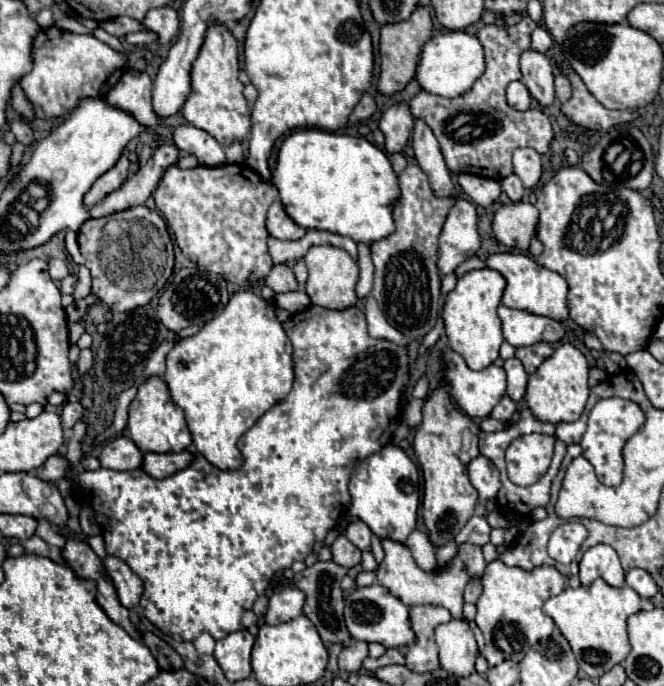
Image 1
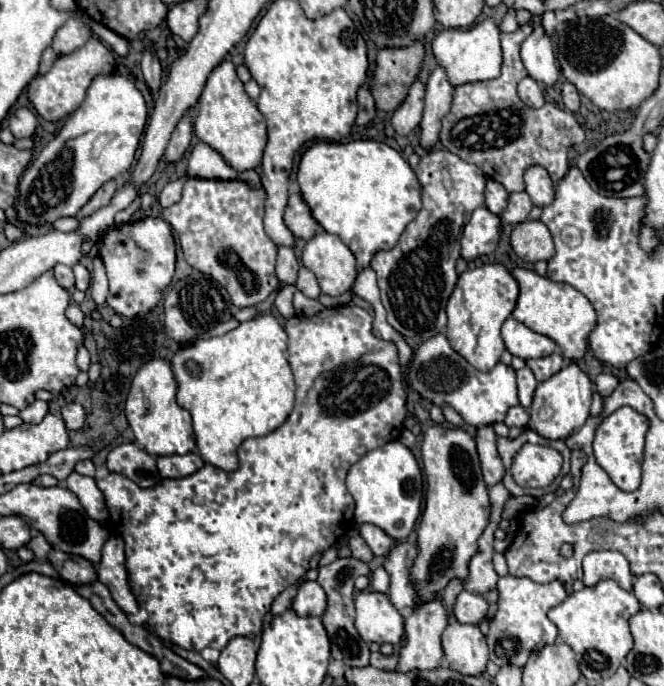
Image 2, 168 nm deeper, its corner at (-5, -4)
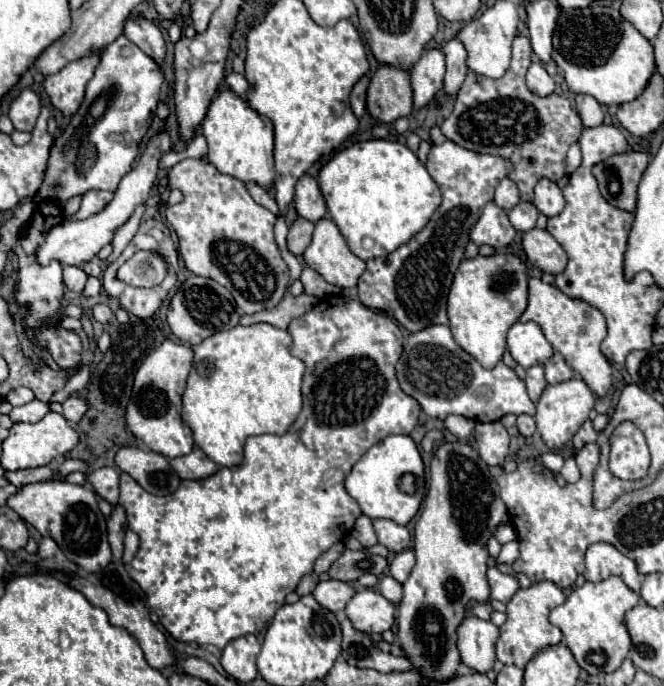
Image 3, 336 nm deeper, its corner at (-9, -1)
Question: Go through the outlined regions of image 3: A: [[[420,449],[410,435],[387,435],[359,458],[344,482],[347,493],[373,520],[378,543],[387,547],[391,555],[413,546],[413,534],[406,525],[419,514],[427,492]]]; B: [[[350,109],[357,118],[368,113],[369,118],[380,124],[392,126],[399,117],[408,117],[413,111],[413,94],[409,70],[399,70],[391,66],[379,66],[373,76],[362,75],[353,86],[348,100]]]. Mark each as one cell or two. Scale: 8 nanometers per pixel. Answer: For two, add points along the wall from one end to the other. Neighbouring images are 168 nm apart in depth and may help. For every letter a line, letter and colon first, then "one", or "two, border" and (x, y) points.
A: two, border (373, 520), (375, 518), (390, 518), (405, 526)
B: two, border (370, 76), (365, 96), (366, 111)

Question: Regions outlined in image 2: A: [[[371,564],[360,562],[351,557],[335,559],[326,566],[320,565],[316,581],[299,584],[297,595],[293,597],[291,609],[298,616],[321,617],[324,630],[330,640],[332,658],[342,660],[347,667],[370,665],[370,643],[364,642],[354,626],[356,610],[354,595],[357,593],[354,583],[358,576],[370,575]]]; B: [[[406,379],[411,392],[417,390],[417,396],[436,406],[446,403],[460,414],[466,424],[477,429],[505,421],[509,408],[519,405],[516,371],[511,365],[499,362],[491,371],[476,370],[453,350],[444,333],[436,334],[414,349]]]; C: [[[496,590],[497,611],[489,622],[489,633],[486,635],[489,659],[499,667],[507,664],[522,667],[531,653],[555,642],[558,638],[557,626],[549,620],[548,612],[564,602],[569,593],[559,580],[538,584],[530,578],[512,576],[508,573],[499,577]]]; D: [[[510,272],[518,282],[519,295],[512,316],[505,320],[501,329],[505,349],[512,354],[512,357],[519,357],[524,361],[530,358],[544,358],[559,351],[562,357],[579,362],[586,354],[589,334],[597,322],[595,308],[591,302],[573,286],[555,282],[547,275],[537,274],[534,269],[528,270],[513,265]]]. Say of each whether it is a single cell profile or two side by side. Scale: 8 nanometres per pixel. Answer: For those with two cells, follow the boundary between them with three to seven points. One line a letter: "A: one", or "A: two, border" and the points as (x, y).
A: two, border (316, 581), (326, 598), (326, 606), (320, 616)
B: one
C: one
D: two, border (511, 316), (535, 331), (549, 337), (556, 344), (558, 350)

